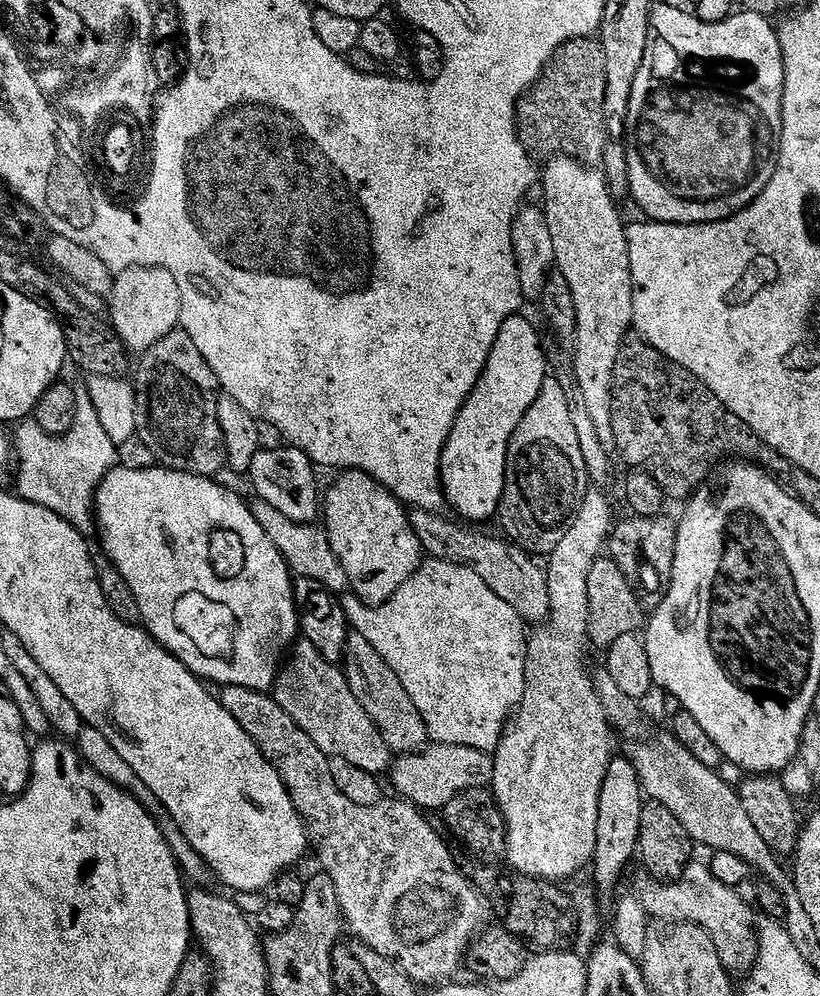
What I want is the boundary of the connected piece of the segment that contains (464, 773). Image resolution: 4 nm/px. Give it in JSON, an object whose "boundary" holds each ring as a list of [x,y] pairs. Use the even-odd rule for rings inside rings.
{"boundary":[[[432,742],[420,752],[401,755],[390,769],[392,784],[399,795],[421,810],[443,810],[458,794],[475,788],[488,788],[492,783],[495,759],[470,746]]]}

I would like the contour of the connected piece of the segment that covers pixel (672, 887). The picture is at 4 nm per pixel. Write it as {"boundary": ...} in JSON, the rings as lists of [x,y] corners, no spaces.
{"boundary":[[[704,862],[689,864],[677,880],[661,882],[644,878],[638,889],[642,906],[653,921],[672,920],[675,924],[696,924],[706,930],[722,958],[722,966],[736,978],[752,971],[756,965],[756,955],[760,952],[758,916],[752,913],[751,906],[738,893],[735,887],[718,881]]]}

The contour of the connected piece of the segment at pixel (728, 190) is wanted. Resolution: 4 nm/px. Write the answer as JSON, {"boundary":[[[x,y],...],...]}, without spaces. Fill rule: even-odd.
{"boundary":[[[657,3],[652,9],[650,26],[648,27],[648,45],[646,58],[642,58],[642,66],[638,70],[638,78],[634,78],[634,90],[630,94],[630,110],[626,143],[628,146],[628,181],[630,196],[645,212],[649,221],[658,224],[713,224],[719,220],[728,220],[736,212],[741,212],[752,201],[766,190],[770,178],[774,178],[774,170],[780,157],[782,142],[782,98],[784,97],[784,55],[777,29],[767,15],[760,15],[745,10],[737,11],[717,24],[704,22],[691,11],[683,12],[672,4]]]}

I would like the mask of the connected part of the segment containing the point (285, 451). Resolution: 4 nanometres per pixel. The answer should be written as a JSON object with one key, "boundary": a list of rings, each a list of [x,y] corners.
{"boundary":[[[291,446],[283,447],[265,447],[254,458],[250,478],[256,487],[255,495],[270,502],[270,506],[276,507],[281,514],[286,514],[286,518],[294,522],[316,524],[322,512],[322,488],[320,492],[316,485],[317,469],[302,450]]]}

